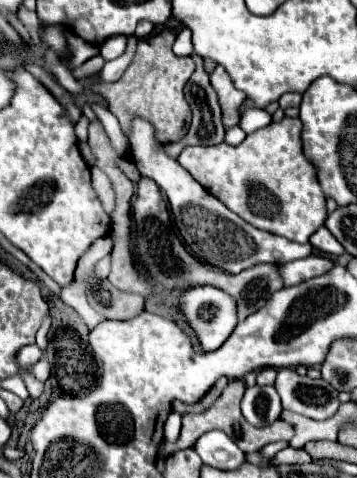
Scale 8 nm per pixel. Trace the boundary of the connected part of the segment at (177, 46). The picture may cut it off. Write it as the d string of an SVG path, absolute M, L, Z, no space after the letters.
M184 28L182 32L178 32L176 42L174 42L174 54L176 56L190 56L194 52L192 46L192 32L188 28Z

